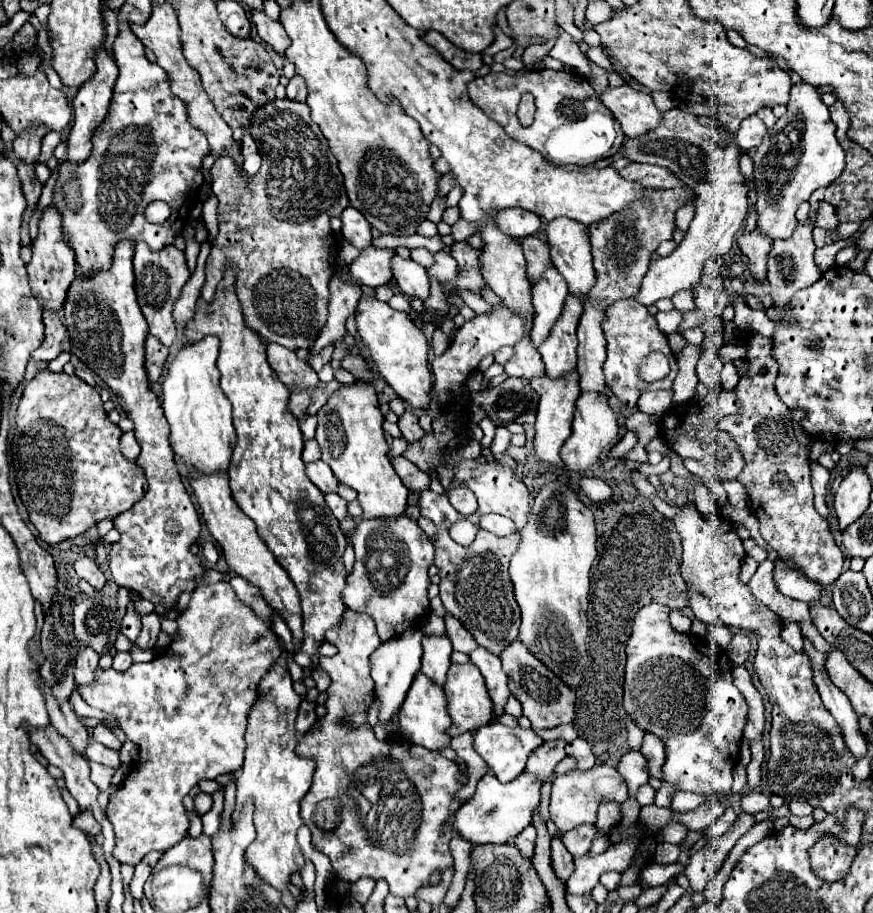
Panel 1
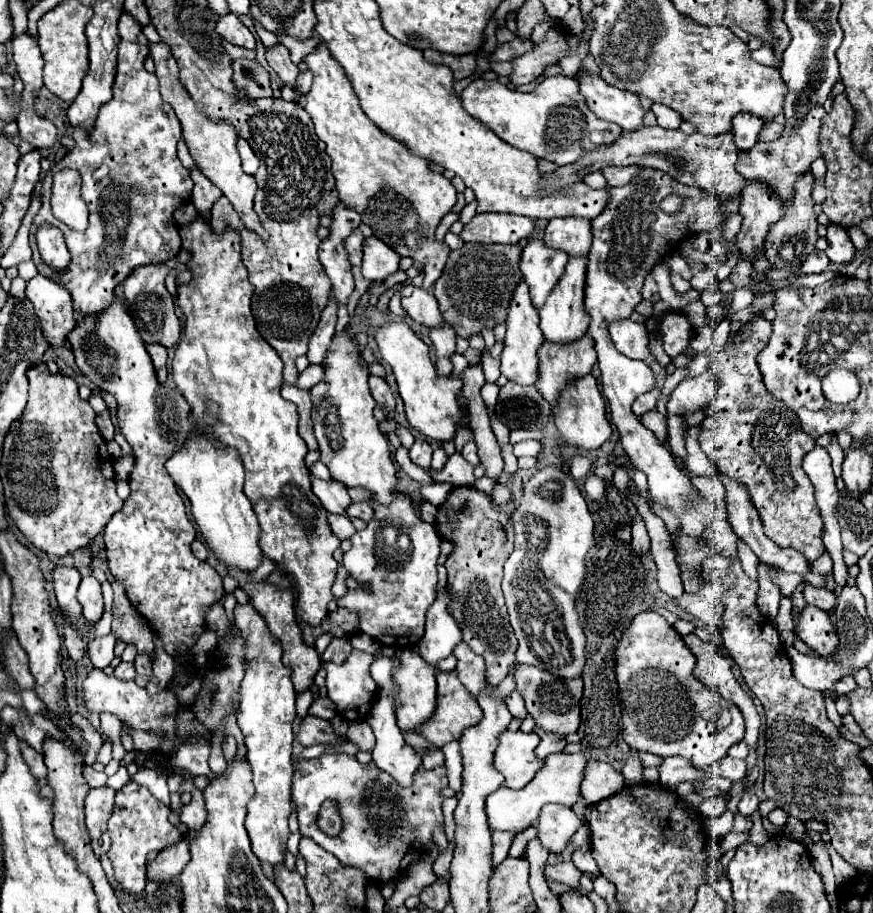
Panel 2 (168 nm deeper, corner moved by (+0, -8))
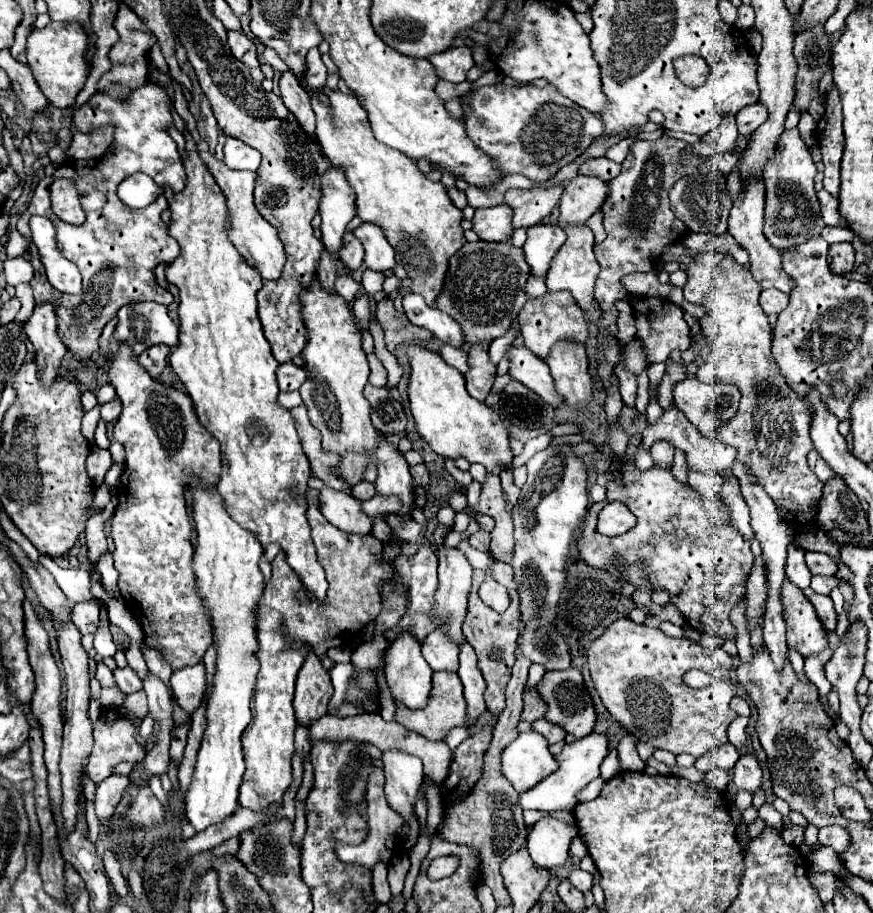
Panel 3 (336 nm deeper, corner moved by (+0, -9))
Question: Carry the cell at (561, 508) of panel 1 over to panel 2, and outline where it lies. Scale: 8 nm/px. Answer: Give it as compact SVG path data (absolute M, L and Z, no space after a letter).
M546 467L526 483L512 521L516 539L514 551L504 563L502 591L506 597L510 623L520 643L516 651L516 663L538 665L540 669L546 669L548 673L562 679L578 679L586 663L586 635L578 625L576 597L586 575L586 555L594 545L594 519L574 479L556 467Z

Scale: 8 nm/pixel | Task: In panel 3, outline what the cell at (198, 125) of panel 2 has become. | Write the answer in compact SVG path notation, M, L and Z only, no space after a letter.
M174 82L174 108L176 112L184 118L186 122L186 128L188 132L192 134L192 138L196 140L196 150L200 154L200 158L204 160L204 164L208 166L208 170L212 172L214 180L218 182L220 190L224 192L226 196L226 206L228 206L228 218L230 218L230 226L228 226L228 236L230 236L230 242L234 242L234 246L238 248L238 252L246 258L246 262L256 268L262 276L262 280L278 280L280 274L282 274L282 268L284 268L284 246L278 238L278 232L272 224L268 224L258 212L256 212L256 206L254 206L254 178L256 174L254 172L238 172L238 170L230 170L226 168L224 162L220 162L218 158L214 158L210 152L208 152L208 144L200 138L198 130L196 130L196 122L188 110L188 104L186 104L186 98L180 90L180 86Z

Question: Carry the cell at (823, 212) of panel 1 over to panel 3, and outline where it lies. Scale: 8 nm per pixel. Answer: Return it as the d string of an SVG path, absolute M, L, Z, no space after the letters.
M850 242L832 244L828 250L828 266L834 274L842 276L854 268L854 248Z

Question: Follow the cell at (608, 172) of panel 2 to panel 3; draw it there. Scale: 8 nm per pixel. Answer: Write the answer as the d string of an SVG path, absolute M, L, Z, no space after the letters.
M590 158L586 162L580 164L578 168L578 174L584 174L584 176L598 176L602 180L612 180L620 174L620 164L608 160L608 158Z

